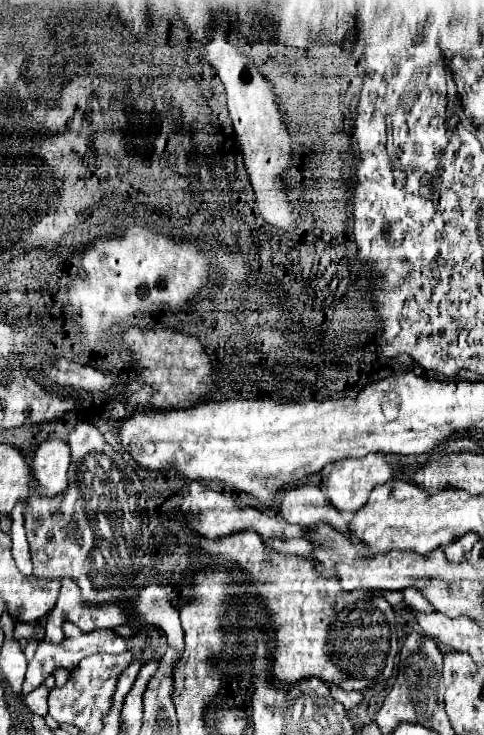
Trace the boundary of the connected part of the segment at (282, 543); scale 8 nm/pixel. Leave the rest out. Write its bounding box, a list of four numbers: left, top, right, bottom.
[265,538,315,556]

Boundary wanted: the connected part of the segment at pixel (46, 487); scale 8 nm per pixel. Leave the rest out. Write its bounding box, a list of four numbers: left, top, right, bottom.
[33,440,71,496]

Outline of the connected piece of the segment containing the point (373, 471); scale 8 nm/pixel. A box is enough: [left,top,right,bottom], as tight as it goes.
[325,454,393,512]

